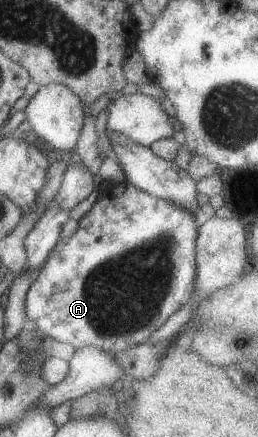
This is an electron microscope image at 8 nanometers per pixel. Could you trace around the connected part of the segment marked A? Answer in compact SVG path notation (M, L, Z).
M130 181L125 183L110 184L104 190L99 190L97 200L91 210L79 220L76 232L58 243L54 248L51 258L42 268L38 278L31 284L25 300L25 313L30 324L44 337L71 344L75 349L87 346L95 346L105 351L115 353L116 351L128 350L129 348L148 343L149 338L167 320L180 310L181 306L187 305L193 295L194 283L197 271L196 262L196 241L199 233L200 218L195 218L195 214L178 203L170 202L155 196L148 191L134 186Z

